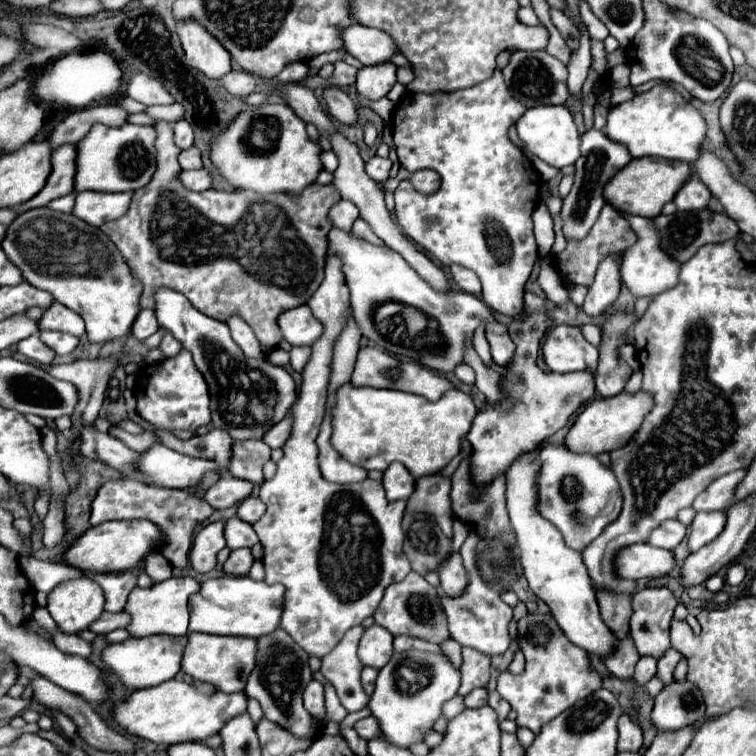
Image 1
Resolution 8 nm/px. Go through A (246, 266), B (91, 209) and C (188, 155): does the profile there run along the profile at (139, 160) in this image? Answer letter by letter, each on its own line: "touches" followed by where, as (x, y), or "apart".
A: touches (155, 161)
B: touches (104, 192)
C: apart

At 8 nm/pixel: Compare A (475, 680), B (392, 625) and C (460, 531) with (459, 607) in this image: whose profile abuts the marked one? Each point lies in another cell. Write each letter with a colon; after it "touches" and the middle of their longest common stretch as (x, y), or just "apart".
A: touches (477, 650)
B: touches (445, 618)
C: touches (464, 540)

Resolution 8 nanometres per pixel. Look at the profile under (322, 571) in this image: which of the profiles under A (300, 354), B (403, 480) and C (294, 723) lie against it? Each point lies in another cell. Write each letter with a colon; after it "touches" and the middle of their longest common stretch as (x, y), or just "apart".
A: touches (308, 361)
B: touches (387, 498)
C: touches (293, 640)

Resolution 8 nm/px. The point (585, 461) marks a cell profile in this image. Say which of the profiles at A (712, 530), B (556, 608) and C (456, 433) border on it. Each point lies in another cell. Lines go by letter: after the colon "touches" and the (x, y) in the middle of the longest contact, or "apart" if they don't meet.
A: apart
B: touches (546, 519)
C: apart

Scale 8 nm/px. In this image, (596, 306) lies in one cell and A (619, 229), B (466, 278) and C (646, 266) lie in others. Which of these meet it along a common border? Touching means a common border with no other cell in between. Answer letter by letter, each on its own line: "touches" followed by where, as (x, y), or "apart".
A: touches (599, 264)
B: apart
C: touches (620, 270)

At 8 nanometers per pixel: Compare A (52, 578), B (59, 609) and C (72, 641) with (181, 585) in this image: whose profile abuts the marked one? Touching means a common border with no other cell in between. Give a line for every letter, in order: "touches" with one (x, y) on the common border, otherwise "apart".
A: apart
B: apart
C: apart

